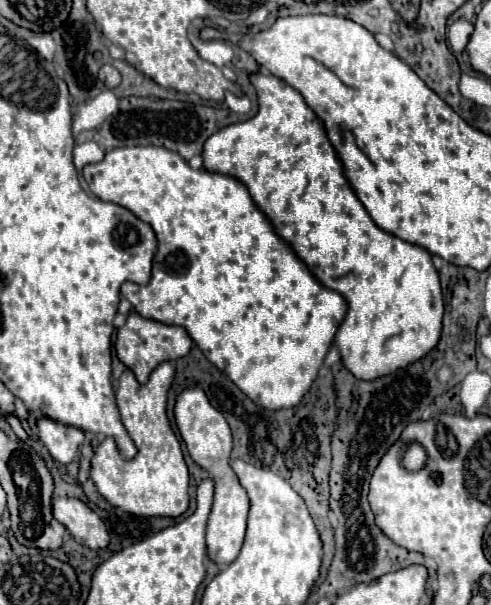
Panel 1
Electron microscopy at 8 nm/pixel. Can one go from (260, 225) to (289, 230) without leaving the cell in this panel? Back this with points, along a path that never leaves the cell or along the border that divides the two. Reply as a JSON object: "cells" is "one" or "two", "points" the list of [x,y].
{"cells":"two","points":[[248,188],[258,208],[272,221],[276,234],[288,242],[298,255],[298,258],[303,260],[307,266]]}

